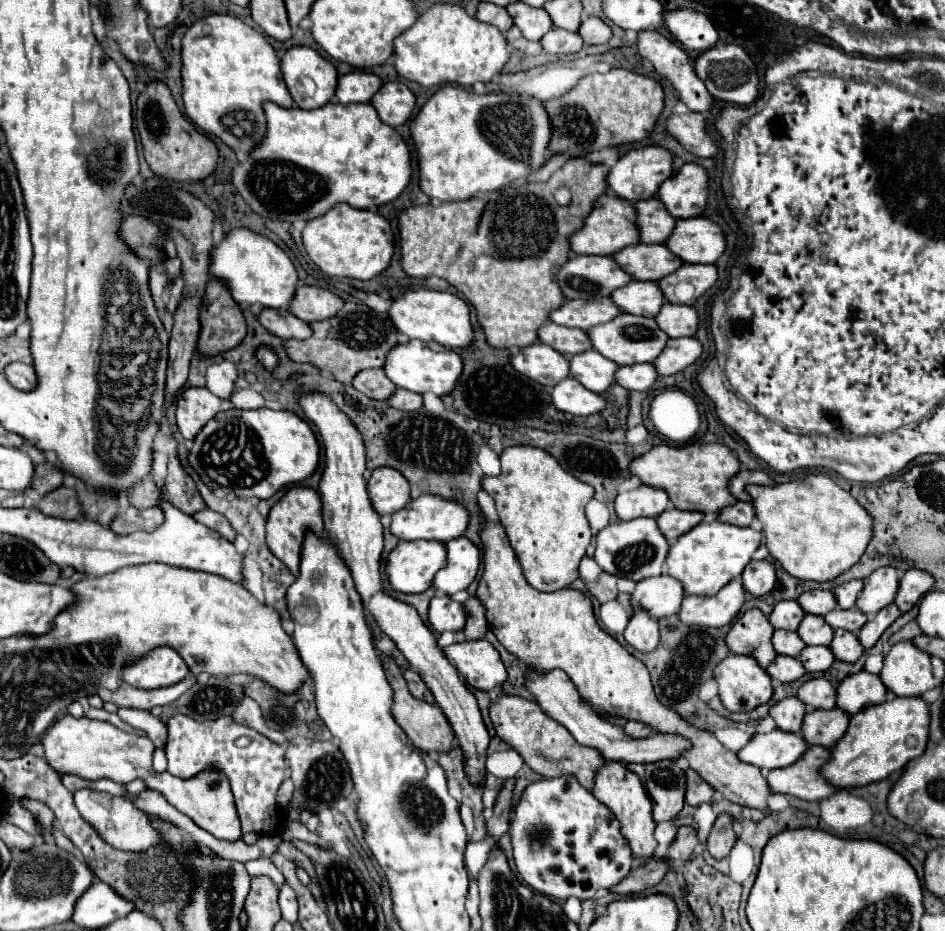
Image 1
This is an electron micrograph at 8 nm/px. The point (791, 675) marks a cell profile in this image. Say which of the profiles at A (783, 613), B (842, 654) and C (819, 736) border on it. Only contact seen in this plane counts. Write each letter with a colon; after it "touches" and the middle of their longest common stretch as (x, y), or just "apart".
A: apart
B: apart
C: apart

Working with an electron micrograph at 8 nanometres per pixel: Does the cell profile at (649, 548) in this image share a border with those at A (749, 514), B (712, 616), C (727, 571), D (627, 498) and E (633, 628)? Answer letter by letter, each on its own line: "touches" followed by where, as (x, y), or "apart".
A: apart
B: apart
C: touches (665, 558)
D: touches (637, 517)
E: apart

